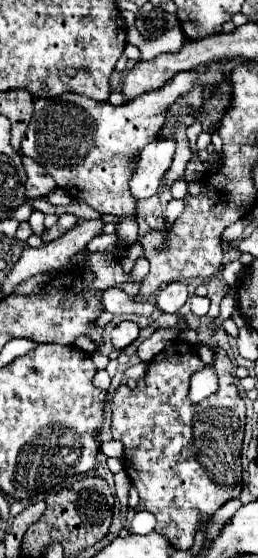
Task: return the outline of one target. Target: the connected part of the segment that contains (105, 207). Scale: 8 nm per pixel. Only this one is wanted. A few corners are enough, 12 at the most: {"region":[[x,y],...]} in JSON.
{"region":[[212,64],[112,106],[80,94],[36,98],[22,154],[74,200],[120,218],[138,242],[128,182],[134,152]]}

